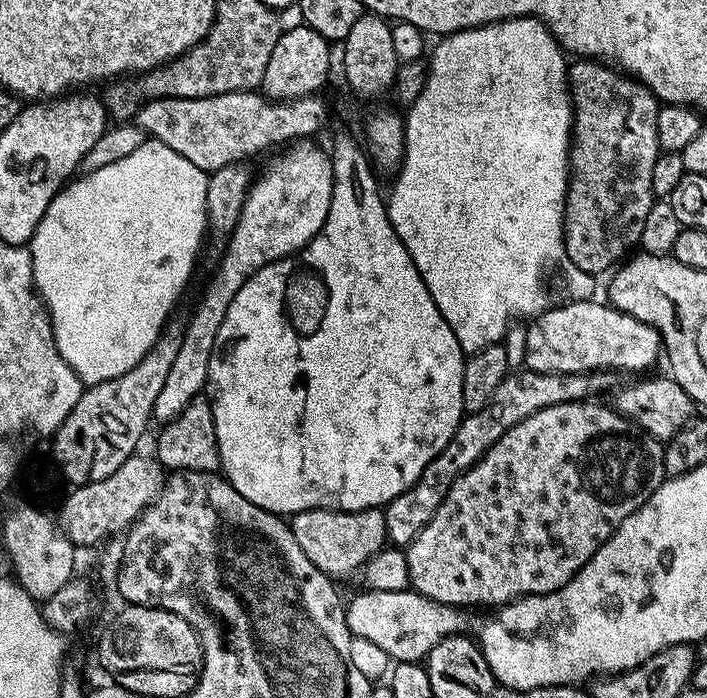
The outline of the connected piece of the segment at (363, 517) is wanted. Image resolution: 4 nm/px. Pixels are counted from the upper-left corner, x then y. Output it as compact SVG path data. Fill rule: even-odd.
M315 508L295 513L290 527L306 558L330 578L352 576L355 572L357 575L365 562L385 547L388 540L386 518L380 508L367 508L361 512L331 512L329 508Z

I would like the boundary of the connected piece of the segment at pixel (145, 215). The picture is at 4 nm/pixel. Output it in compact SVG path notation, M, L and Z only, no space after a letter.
M148 138L127 158L121 158L119 162L110 162L110 166L102 166L102 170L85 172L79 178L65 184L50 202L42 222L36 227L36 232L30 241L32 277L36 283L36 291L39 292L40 299L44 301L44 307L48 310L58 354L62 354L64 361L71 366L74 374L78 374L84 385L101 384L103 380L113 380L126 374L126 370L134 370L134 366L138 366L138 362L142 362L142 358L146 358L146 354L158 342L160 333L163 332L165 324L169 323L173 315L171 312L175 310L176 303L184 292L184 287L192 280L192 271L196 268L196 255L199 254L200 243L208 232L206 218L208 178L209 173L198 170L198 166L194 166L190 158L182 158L182 154L170 150L170 146Z

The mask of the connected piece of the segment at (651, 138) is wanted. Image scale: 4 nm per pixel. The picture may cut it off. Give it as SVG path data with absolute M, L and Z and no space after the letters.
M576 58L569 63L568 91L572 93L572 147L568 154L568 193L564 203L564 255L574 266L578 266L578 270L593 274L601 274L600 272L604 271L607 273L625 259L624 251L627 248L635 249L639 245L646 214L650 214L650 206L654 203L650 181L654 171L654 162L661 154L658 142L658 110L662 104L657 100L656 95L639 80L601 61L587 58Z

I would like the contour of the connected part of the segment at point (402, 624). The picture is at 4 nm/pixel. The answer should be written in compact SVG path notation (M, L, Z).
M360 590L360 593L346 604L348 629L353 636L365 636L375 642L393 661L423 661L434 646L447 636L461 631L459 607L434 602L422 594L405 590L402 592L373 592Z

